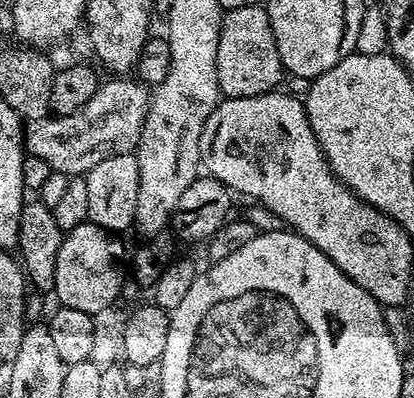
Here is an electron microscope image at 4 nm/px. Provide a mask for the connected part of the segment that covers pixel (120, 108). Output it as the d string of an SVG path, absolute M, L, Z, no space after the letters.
M139 80L101 81L94 96L73 114L49 116L35 123L26 134L26 150L31 157L46 160L57 174L87 175L94 164L135 151L148 115L150 90Z

